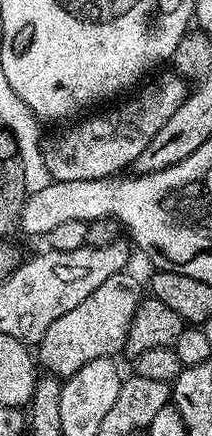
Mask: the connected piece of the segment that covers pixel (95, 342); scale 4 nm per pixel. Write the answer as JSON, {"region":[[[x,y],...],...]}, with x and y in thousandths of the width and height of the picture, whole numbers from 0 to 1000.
{"region":[[[618,624],[514,633],[514,642],[495,642],[458,670],[439,670],[439,679],[401,679],[363,706],[307,716],[307,725],[269,725],[269,734],[231,743],[231,761],[212,761],[203,778],[175,787],[175,821],[189,833],[203,828],[217,856],[311,872],[401,844],[420,826],[524,821],[557,803],[575,805],[599,791],[627,716],[660,690],[656,647]]]}

